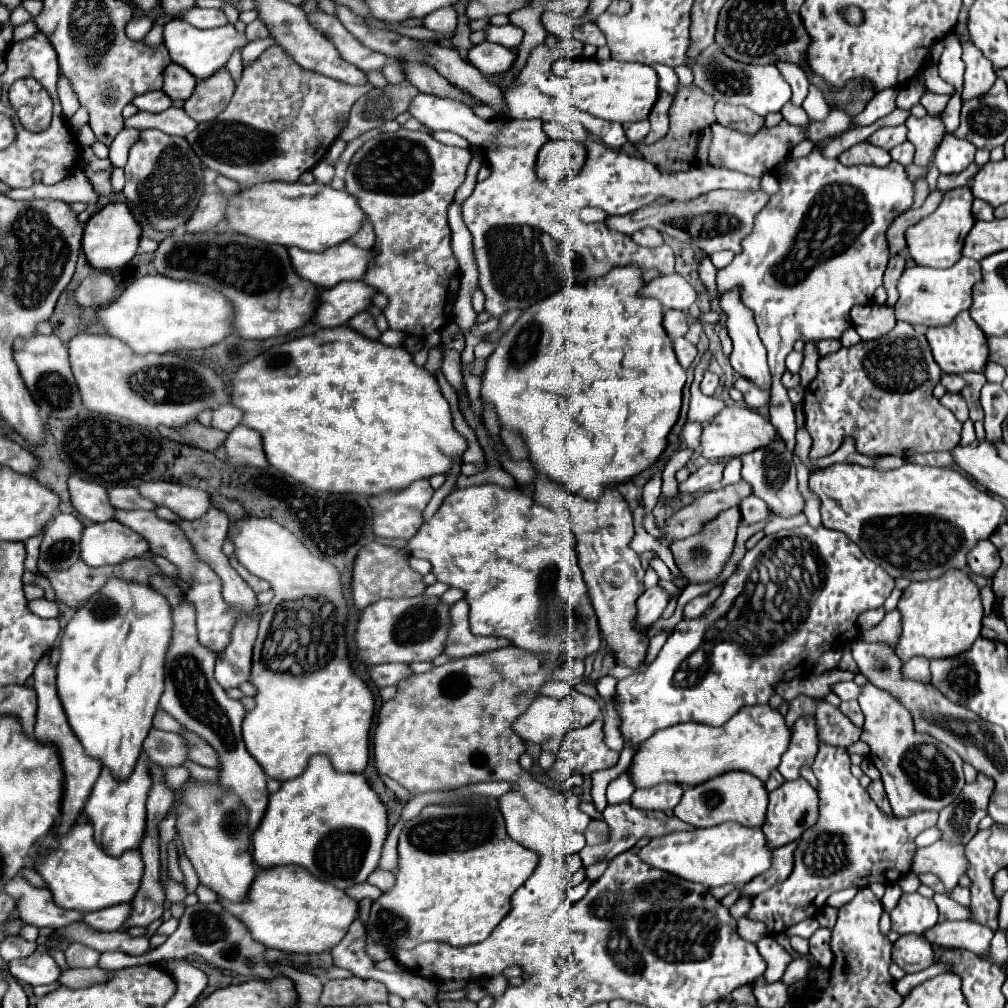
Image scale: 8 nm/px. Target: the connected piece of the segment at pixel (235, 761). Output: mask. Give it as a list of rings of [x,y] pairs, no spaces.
[[[181,602],[173,610],[173,642],[167,652],[165,660],[165,692],[161,696],[159,706],[169,712],[179,724],[183,724],[187,730],[199,734],[203,740],[207,740],[219,754],[221,766],[219,766],[219,784],[227,788],[231,794],[239,796],[241,804],[247,808],[247,828],[251,828],[251,836],[255,828],[261,824],[269,792],[265,788],[267,776],[259,762],[247,752],[241,736],[241,722],[245,716],[245,708],[239,700],[233,700],[227,696],[227,692],[215,682],[213,666],[215,666],[217,654],[207,650],[197,640],[197,628],[195,628],[195,610],[189,602]]]

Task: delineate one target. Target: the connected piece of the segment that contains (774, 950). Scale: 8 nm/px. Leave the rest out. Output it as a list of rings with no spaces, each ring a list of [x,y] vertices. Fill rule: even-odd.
[[[769,936],[759,940],[757,948],[759,948],[759,954],[767,960],[767,970],[765,970],[767,980],[771,980],[771,982],[779,980],[783,976],[785,968],[789,966],[789,962],[793,960],[793,956]]]

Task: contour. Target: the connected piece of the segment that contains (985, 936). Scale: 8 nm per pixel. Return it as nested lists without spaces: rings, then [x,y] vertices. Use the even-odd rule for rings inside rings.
[[[939,922],[925,932],[925,938],[935,946],[967,948],[975,954],[987,954],[993,930],[975,922]]]

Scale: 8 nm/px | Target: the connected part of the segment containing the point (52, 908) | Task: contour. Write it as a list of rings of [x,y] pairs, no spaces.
[[[15,876],[5,886],[5,892],[17,900],[19,918],[31,926],[37,926],[37,928],[49,926],[53,930],[59,930],[73,922],[83,920],[83,912],[65,910],[57,906],[49,890],[31,886],[23,876]]]

